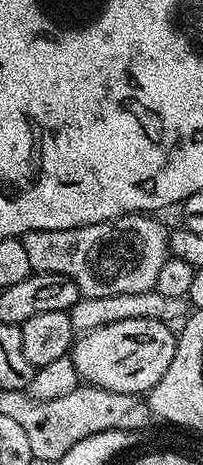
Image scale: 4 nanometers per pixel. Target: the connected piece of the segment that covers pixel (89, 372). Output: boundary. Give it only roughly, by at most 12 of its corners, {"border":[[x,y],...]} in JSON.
{"border":[[125,318],[84,331],[80,381],[146,394],[173,362],[171,324]]}

